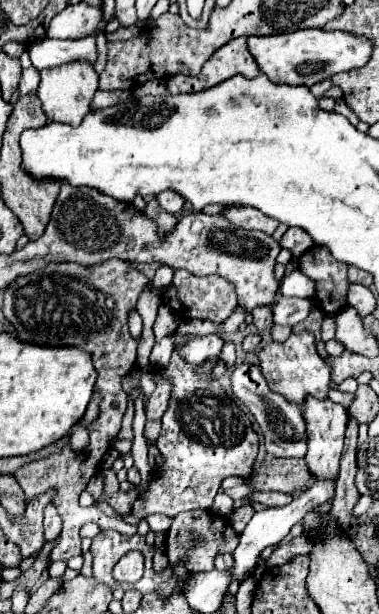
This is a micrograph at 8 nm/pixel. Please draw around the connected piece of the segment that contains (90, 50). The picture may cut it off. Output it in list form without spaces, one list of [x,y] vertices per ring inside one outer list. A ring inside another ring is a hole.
[[[88,36],[84,40],[52,40],[44,38],[30,48],[30,58],[36,70],[44,68],[54,68],[66,62],[76,62],[84,60],[94,64],[98,60],[98,50],[96,50],[96,38]]]

